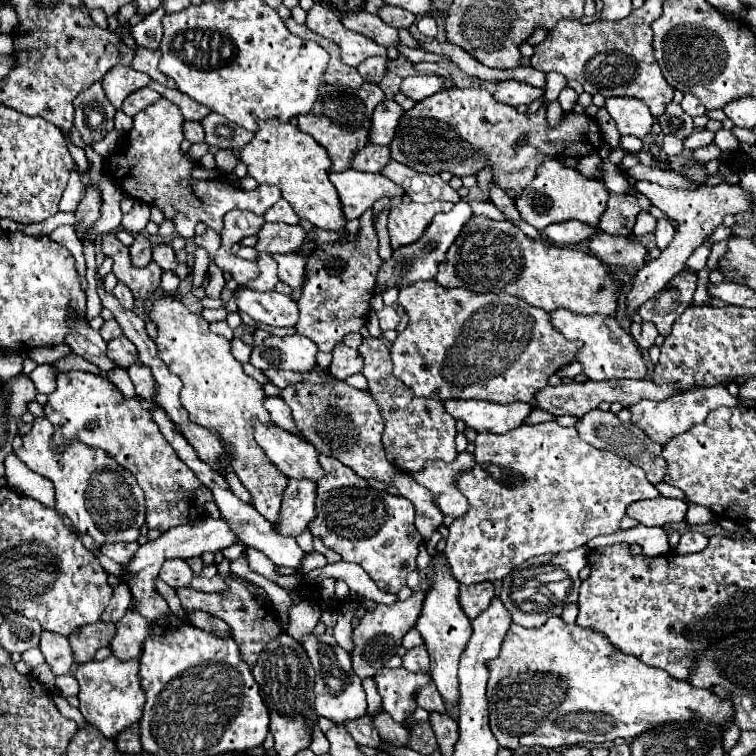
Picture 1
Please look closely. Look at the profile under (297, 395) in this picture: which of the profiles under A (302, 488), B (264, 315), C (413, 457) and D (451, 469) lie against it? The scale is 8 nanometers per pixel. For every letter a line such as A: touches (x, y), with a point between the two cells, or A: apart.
A: apart
B: apart
C: touches (381, 436)
D: touches (430, 494)

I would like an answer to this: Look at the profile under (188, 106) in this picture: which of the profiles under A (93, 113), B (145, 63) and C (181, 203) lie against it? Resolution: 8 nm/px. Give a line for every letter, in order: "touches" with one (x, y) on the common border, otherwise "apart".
A: apart
B: touches (163, 84)
C: touches (175, 105)

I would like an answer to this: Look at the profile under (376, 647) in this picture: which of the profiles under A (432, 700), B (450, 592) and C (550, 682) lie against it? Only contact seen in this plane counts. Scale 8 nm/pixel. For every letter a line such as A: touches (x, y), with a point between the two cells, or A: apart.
A: apart
B: touches (421, 609)
C: apart

